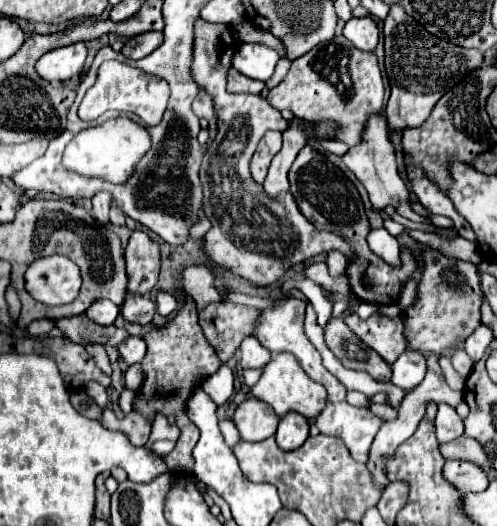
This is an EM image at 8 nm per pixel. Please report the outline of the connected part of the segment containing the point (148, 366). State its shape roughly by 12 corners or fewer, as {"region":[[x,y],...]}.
{"region":[[195,300],[143,334],[145,380],[133,410],[175,418],[163,460],[193,472],[199,428],[187,400],[221,362],[197,324]]}

